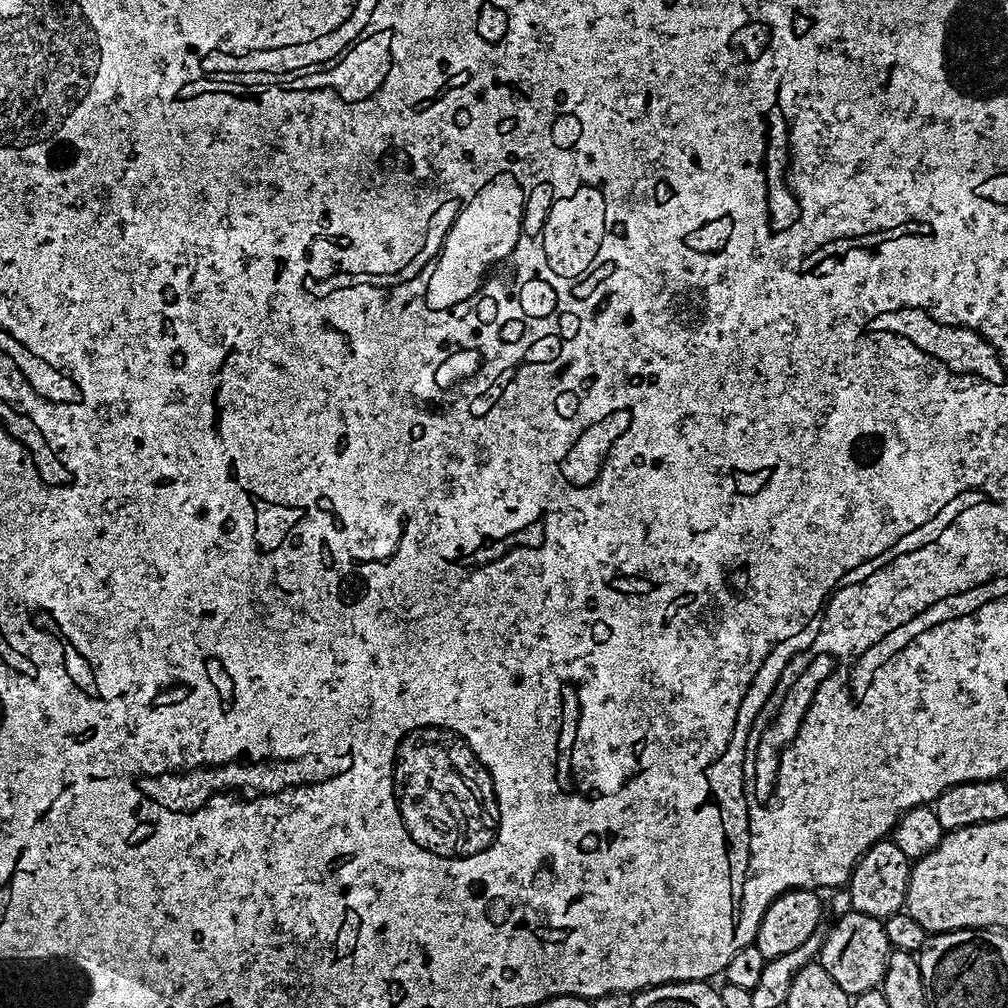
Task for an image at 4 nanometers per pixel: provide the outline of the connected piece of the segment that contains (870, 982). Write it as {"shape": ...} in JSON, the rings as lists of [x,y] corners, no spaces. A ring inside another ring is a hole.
{"shape":[[[851,910],[845,912],[845,916],[837,918],[832,929],[829,927],[825,931],[818,963],[824,967],[826,974],[830,974],[830,978],[834,978],[834,982],[838,982],[838,986],[842,986],[849,997],[855,998],[858,993],[868,992],[883,981],[890,945],[884,925],[877,917]]]}

